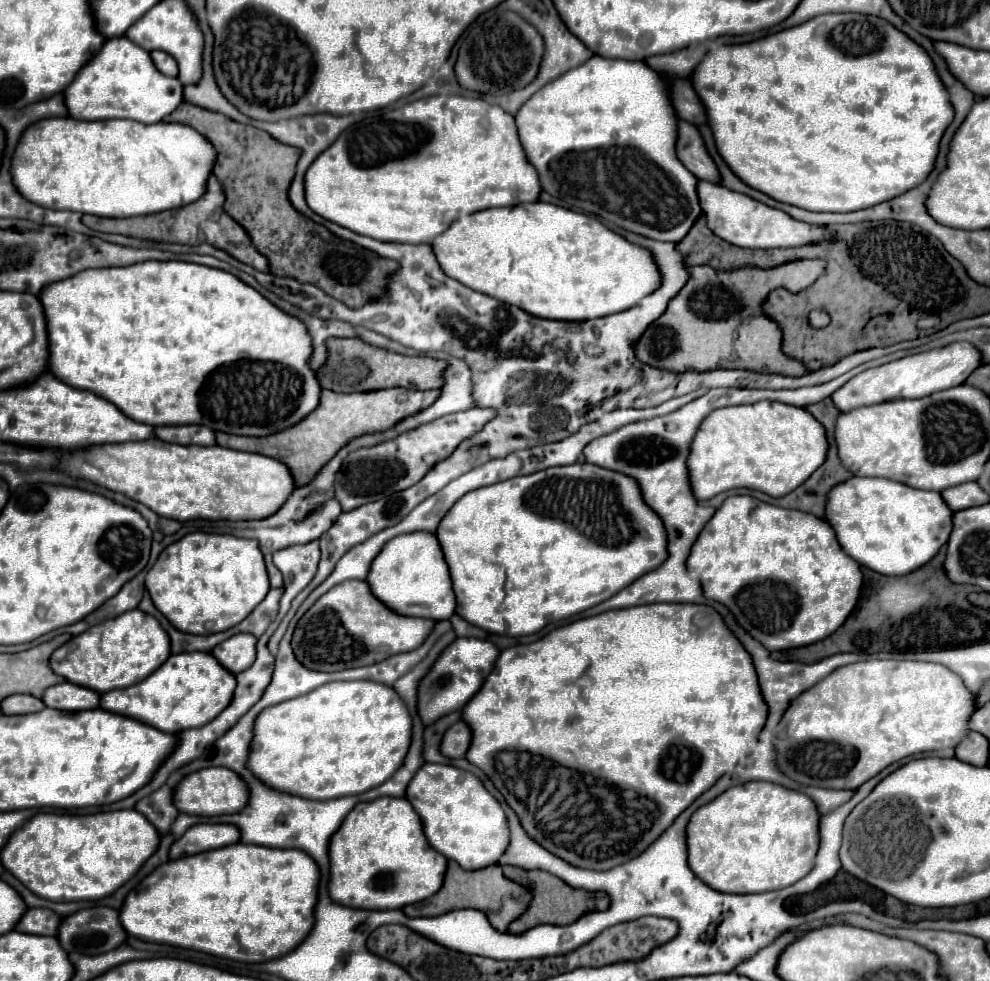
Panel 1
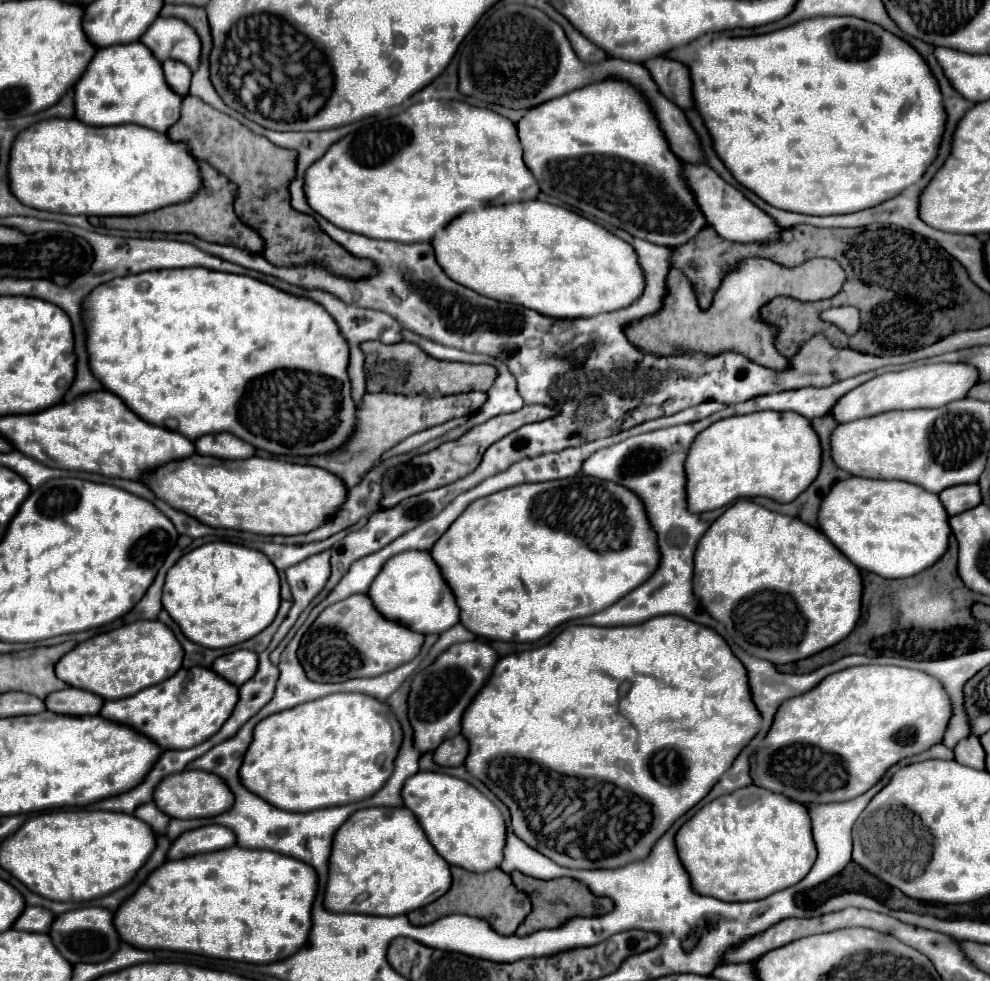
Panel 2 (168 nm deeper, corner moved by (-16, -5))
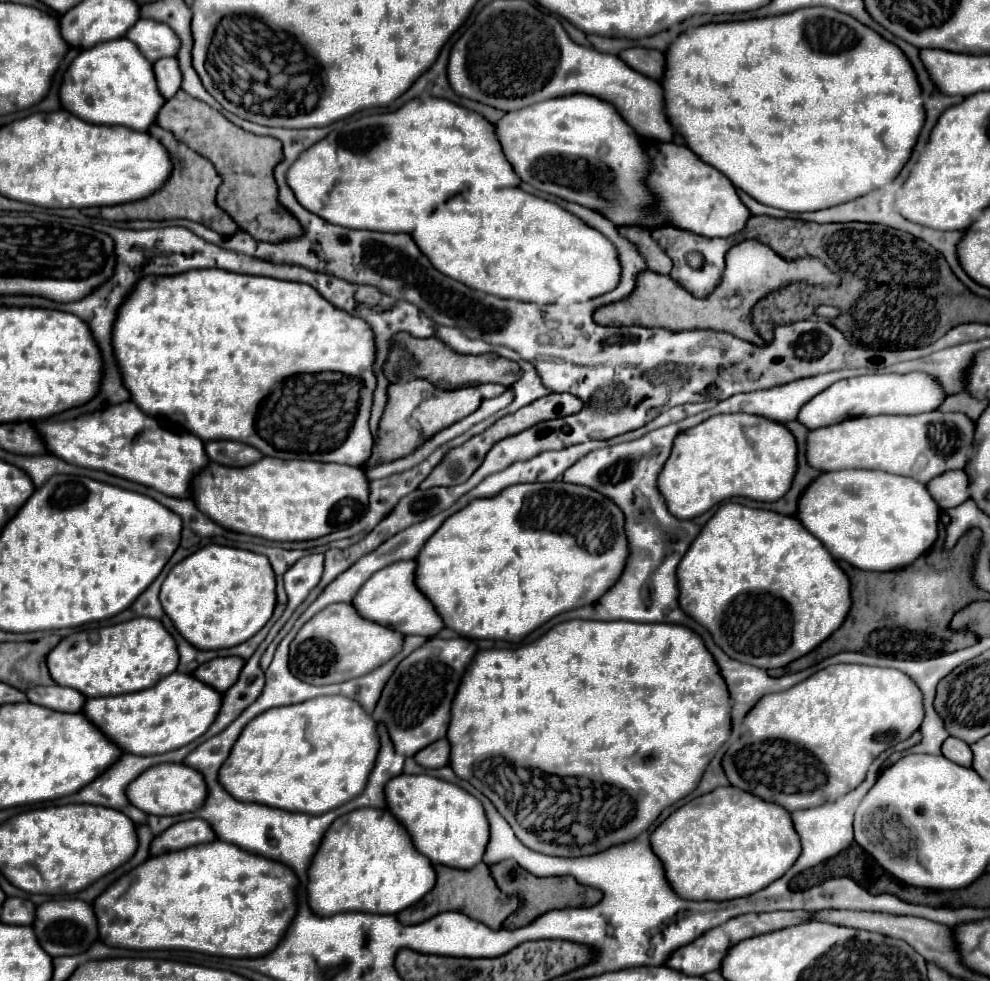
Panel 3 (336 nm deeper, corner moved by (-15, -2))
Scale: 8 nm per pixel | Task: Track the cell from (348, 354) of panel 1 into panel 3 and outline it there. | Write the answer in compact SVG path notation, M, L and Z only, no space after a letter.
M407 332L397 334L395 346L391 350L391 356L385 364L385 374L389 382L401 382L401 380L413 380L413 378L427 378L433 384L447 384L447 390L455 390L459 386L473 386L473 384L485 384L485 382L499 382L503 386L511 386L513 380L521 376L521 368L517 362L511 362L507 358L497 358L495 354L481 354L481 356L465 356L457 354L455 350L447 348L443 340L439 338L413 338Z

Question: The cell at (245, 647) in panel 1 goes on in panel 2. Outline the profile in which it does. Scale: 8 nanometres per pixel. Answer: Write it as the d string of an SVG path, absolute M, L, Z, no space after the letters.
M238 649L234 653L222 655L214 661L212 669L222 675L224 679L228 679L234 685L242 685L246 683L254 673L256 673L256 663L258 663L258 655L248 651L248 649Z

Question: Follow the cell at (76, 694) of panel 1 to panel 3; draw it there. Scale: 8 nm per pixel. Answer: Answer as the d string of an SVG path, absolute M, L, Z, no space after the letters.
M35 686L25 694L29 702L59 712L81 712L85 704L85 696L81 692L63 686Z

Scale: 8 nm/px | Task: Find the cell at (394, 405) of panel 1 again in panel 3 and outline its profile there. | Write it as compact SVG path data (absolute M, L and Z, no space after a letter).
M413 380L405 384L393 384L389 388L389 402L385 406L381 424L379 424L379 442L373 448L373 456L365 464L371 468L375 462L385 460L397 460L409 456L417 446L433 438L437 432L443 428L459 422L461 418L469 416L475 412L483 400L491 400L499 394L503 394L507 388L501 384L479 384L479 386L469 386L469 388L457 388L457 390L441 390L435 384L427 380Z

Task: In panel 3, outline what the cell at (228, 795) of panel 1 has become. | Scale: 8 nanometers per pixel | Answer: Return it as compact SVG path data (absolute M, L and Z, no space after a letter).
M157 764L155 768L147 768L147 772L141 772L137 780L133 780L127 786L127 798L133 806L143 810L145 814L157 814L157 816L173 816L183 812L195 812L203 806L207 796L207 786L203 784L203 776L199 776L197 770L185 766L185 764Z

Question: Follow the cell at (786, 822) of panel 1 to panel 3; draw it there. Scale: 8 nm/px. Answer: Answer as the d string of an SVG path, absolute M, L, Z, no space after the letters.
M721 786L713 792L693 798L663 820L649 836L651 850L665 868L665 878L673 892L685 900L733 900L749 896L777 878L781 878L799 856L799 836L791 816L777 804L763 802L733 786Z

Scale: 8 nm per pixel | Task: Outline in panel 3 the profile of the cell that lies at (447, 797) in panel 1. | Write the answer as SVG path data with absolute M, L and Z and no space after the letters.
M399 774L387 782L385 800L387 810L407 830L415 850L427 856L431 864L443 864L449 868L473 868L477 862L481 862L489 842L489 822L481 802L467 794L463 788L427 774Z

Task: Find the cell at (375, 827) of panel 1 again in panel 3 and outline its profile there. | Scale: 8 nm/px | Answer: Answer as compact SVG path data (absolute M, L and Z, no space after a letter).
M359 808L339 816L325 832L311 868L307 868L307 902L317 916L331 916L339 912L371 912L371 914L397 914L419 902L435 886L435 870L413 846L407 832L387 810Z

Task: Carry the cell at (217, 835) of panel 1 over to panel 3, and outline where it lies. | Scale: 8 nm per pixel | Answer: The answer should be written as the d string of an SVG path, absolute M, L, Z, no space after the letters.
M199 818L183 820L183 822L173 824L159 836L155 836L149 852L151 852L151 856L159 856L163 852L173 852L173 850L181 850L187 846L203 844L203 842L213 842L215 838L217 836L215 836L213 828L205 820L199 820Z

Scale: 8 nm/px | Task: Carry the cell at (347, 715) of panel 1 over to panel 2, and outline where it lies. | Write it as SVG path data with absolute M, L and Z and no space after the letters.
M334 693L262 719L254 727L254 741L244 755L240 779L244 787L278 809L306 813L320 807L344 805L366 799L384 787L388 775L392 775L392 763L402 747L402 739L404 731L384 701L364 693Z

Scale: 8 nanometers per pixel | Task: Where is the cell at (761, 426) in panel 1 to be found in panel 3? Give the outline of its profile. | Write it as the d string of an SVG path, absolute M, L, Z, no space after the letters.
M719 414L681 432L675 438L671 456L663 466L663 472L659 472L657 488L667 504L667 510L675 518L693 520L695 516L719 504L721 500L735 496L745 496L761 502L779 500L789 490L795 468L797 468L797 444L793 434L785 426L753 414Z

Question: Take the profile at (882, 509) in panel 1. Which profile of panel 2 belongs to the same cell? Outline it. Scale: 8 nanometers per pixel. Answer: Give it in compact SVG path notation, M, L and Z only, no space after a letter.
M850 477L846 481L836 483L822 501L818 523L824 535L856 567L864 571L872 571L886 579L912 577L932 567L948 551L948 539L952 535L948 513L944 511L944 505L940 503L940 497L936 493L924 491L922 487L906 481L880 481L880 479L864 479L864 477Z

